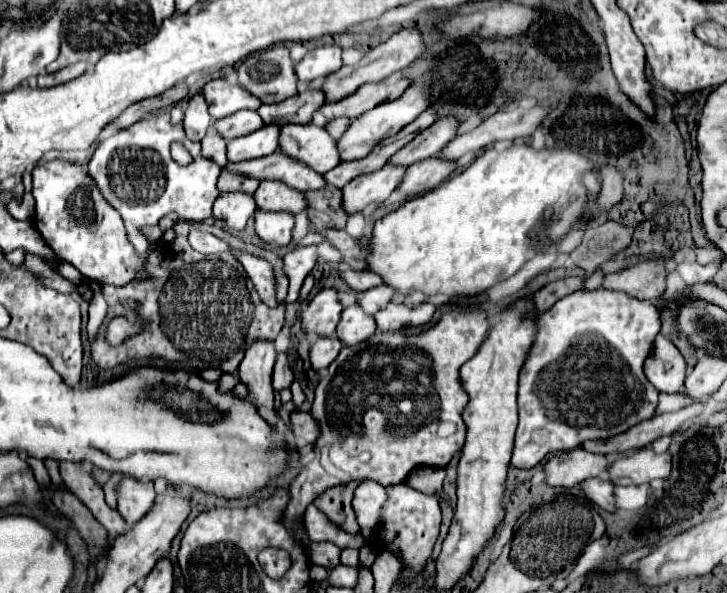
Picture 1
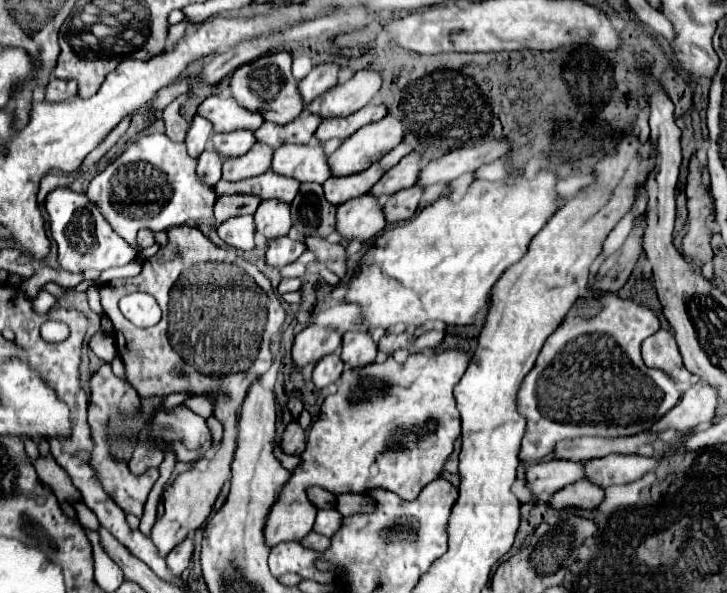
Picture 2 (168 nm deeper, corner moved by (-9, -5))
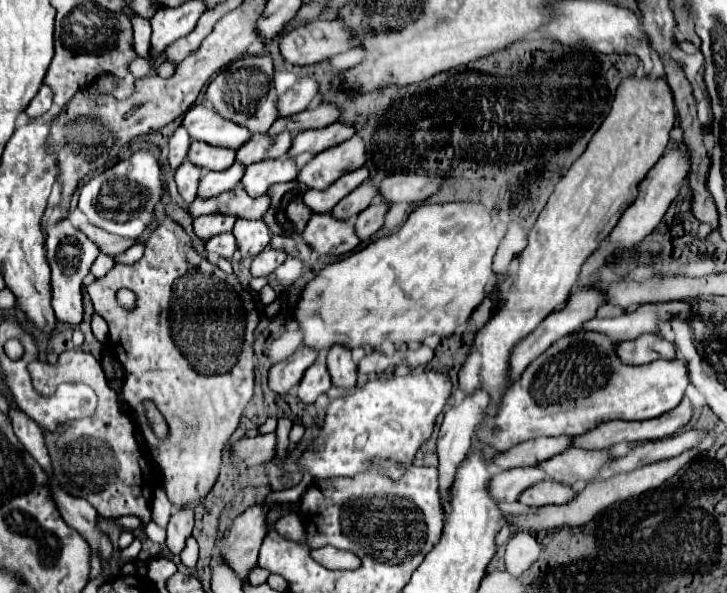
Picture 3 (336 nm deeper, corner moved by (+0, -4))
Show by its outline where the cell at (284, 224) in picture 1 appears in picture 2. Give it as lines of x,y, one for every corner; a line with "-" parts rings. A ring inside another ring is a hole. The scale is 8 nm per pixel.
278,237
270,241
270,247
266,251
266,263
272,267
284,267
292,261
296,261
306,251
306,245
302,241
292,241
290,237

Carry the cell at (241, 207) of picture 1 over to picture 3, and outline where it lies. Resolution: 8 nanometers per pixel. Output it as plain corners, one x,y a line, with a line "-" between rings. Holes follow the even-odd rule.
223,232
223,234
215,234
213,238
207,240
205,244
205,250
209,254
215,254
215,256
223,256
227,260
233,258
235,250
237,250
237,240
233,236
233,232

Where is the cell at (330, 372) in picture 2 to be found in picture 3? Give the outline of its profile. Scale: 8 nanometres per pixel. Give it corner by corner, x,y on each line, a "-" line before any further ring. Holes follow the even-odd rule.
313,364
305,370
305,374
299,382
297,394
305,404
311,404
311,402
315,402
315,398
319,394
325,394
329,388
331,388
331,376
329,376
327,366
325,364

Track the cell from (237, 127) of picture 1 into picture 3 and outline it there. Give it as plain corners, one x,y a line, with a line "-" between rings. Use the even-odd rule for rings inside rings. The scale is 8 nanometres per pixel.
191,142
187,158
205,170
225,170
235,162
235,154
237,152
233,148
211,146
205,142

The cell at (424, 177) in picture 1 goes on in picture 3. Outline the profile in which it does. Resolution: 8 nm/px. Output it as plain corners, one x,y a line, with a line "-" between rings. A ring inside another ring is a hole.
377,200
373,202
365,212
361,212
357,216
357,222
355,222
355,230
357,230
357,236
361,240
367,240
369,236
373,236
385,222
385,214
389,212
391,204
387,200

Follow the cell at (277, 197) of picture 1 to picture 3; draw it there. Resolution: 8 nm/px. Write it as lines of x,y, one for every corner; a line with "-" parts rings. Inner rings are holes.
239,218
235,222
233,234
237,238
237,246
243,260
251,260
259,252
263,252
271,242
271,232
263,220

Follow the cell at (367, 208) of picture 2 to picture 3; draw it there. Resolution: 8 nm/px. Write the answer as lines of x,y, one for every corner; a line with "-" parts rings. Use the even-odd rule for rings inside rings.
331,212
313,214
307,222
303,238
315,252
331,256
345,256
353,252
361,242
353,224
335,218

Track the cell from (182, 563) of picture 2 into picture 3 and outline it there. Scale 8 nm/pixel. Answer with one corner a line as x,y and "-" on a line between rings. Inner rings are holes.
173,510
171,520
167,524
167,550
173,556
179,556
181,550
185,548
187,538
191,536
193,530
193,510

